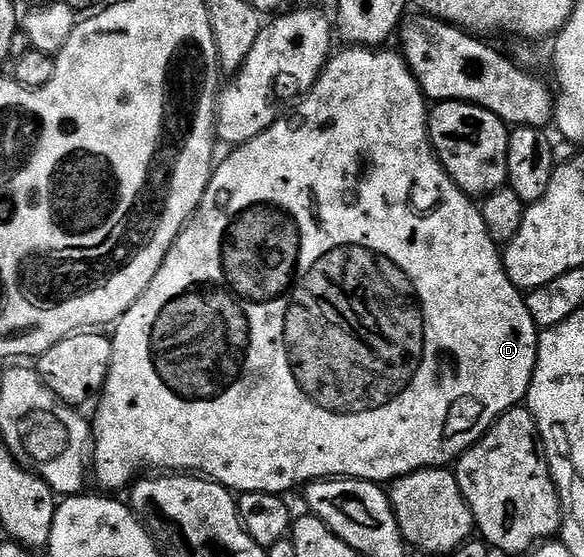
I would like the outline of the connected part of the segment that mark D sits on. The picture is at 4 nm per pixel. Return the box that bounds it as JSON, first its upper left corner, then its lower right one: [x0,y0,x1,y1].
[91,45,538,495]

